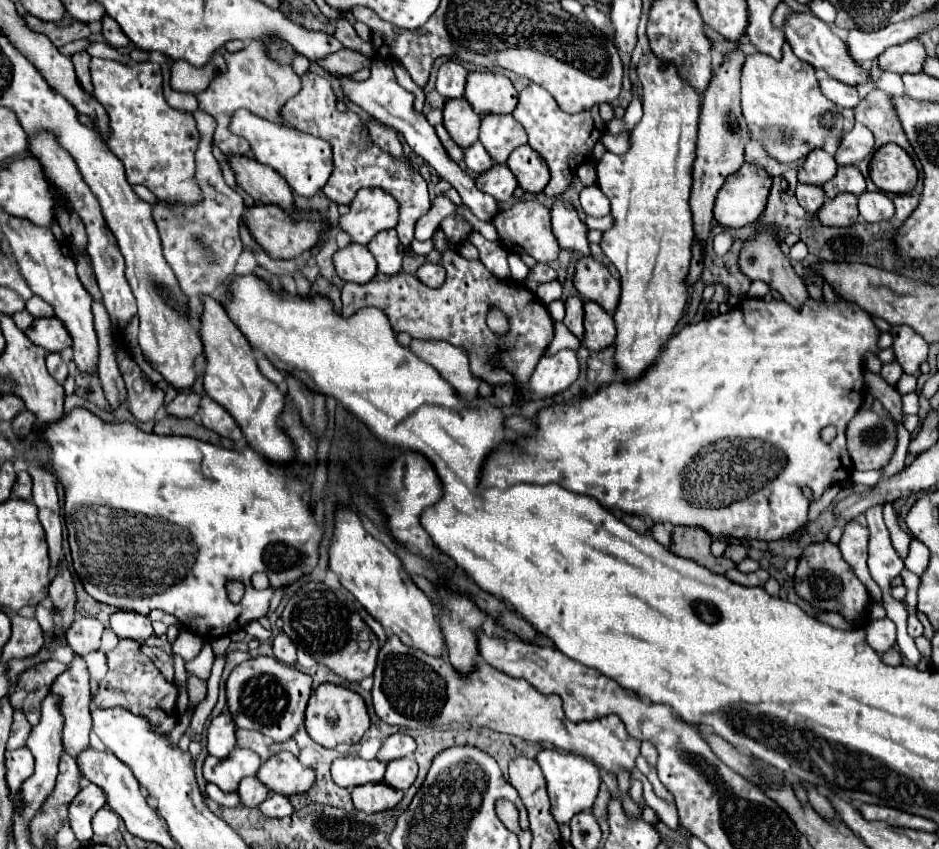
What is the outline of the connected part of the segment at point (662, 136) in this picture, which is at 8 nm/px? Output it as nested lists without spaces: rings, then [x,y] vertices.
[[[649,54],[641,58],[637,74],[643,88],[643,118],[631,132],[631,148],[621,156],[607,152],[597,164],[597,186],[609,198],[611,216],[615,218],[613,228],[603,232],[601,248],[621,276],[621,300],[613,312],[613,320],[617,328],[615,364],[623,372],[625,380],[639,378],[653,364],[663,344],[669,340],[675,324],[683,316],[689,296],[685,286],[693,242],[689,192],[695,160],[697,120],[701,110],[701,96],[679,78],[671,64]]]

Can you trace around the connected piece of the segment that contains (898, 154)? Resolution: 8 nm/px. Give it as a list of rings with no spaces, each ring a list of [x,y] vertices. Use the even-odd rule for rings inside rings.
[[[885,144],[873,154],[869,176],[883,192],[907,194],[915,188],[919,174],[911,156],[901,146]]]

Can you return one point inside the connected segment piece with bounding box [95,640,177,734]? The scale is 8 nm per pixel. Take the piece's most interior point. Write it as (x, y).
(133, 682)

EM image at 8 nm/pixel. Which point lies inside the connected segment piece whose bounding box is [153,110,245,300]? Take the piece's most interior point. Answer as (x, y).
(215, 222)

